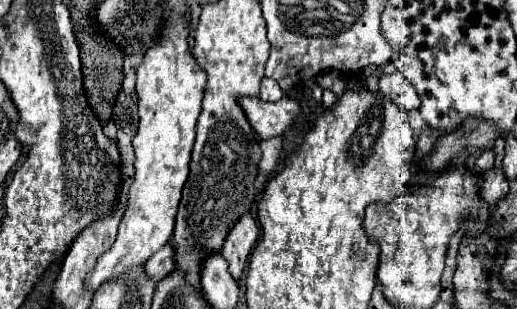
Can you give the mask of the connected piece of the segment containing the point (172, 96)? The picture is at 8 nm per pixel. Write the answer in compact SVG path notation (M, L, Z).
M174 18L174 22L166 22L162 38L146 50L144 60L136 70L140 122L138 134L132 140L136 156L134 180L130 184L118 238L110 250L98 256L94 270L86 276L88 290L98 290L102 282L118 278L132 266L144 264L170 240L170 234L174 232L180 194L190 172L190 150L194 146L196 122L202 110L206 86L206 74L198 62L194 62L188 36L190 18Z

